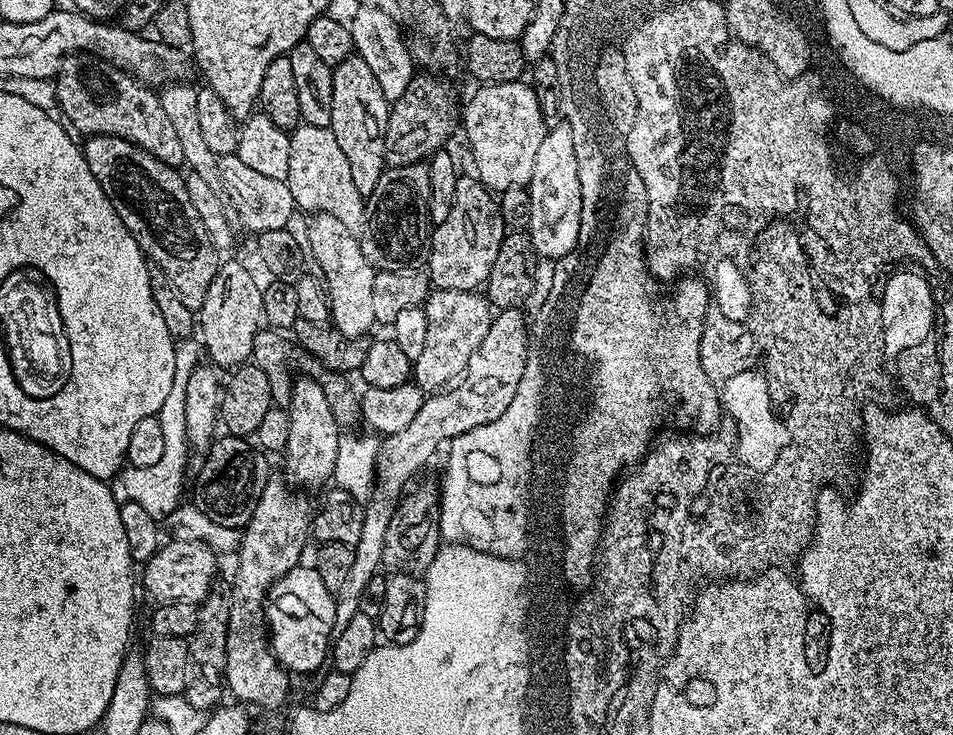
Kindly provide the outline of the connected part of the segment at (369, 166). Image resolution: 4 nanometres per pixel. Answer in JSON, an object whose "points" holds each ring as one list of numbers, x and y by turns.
{"points":[[351,54,332,70,332,133,338,138,338,146,342,146,342,154,346,154,346,162,350,162,350,174,354,177,354,186,358,186,358,194,365,198,378,186,378,178,384,173,384,135,388,125,388,109,390,103,383,96,381,87,373,71,363,58]]}

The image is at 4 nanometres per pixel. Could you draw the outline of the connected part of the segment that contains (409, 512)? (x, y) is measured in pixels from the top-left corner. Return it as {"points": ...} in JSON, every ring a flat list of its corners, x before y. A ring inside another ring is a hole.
{"points":[[435,483,426,485,421,492,411,492,407,493,408,500,406,496,397,503,390,518,390,526,386,526,382,564,385,569,389,568,387,571,392,574,401,572,407,576,423,577,442,547,440,501]]}

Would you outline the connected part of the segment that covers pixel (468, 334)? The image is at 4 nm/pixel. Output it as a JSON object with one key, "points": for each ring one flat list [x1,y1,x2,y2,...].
{"points":[[445,288,433,291,422,307,426,316,426,342,422,354,414,362,414,383,425,394,431,394,447,389,453,381,463,377,470,358,478,350,482,338,486,338,486,330,490,330,494,308,487,295,479,291]]}

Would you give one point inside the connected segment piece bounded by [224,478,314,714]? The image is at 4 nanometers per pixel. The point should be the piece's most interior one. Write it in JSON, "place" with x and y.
{"place":[270,544]}

